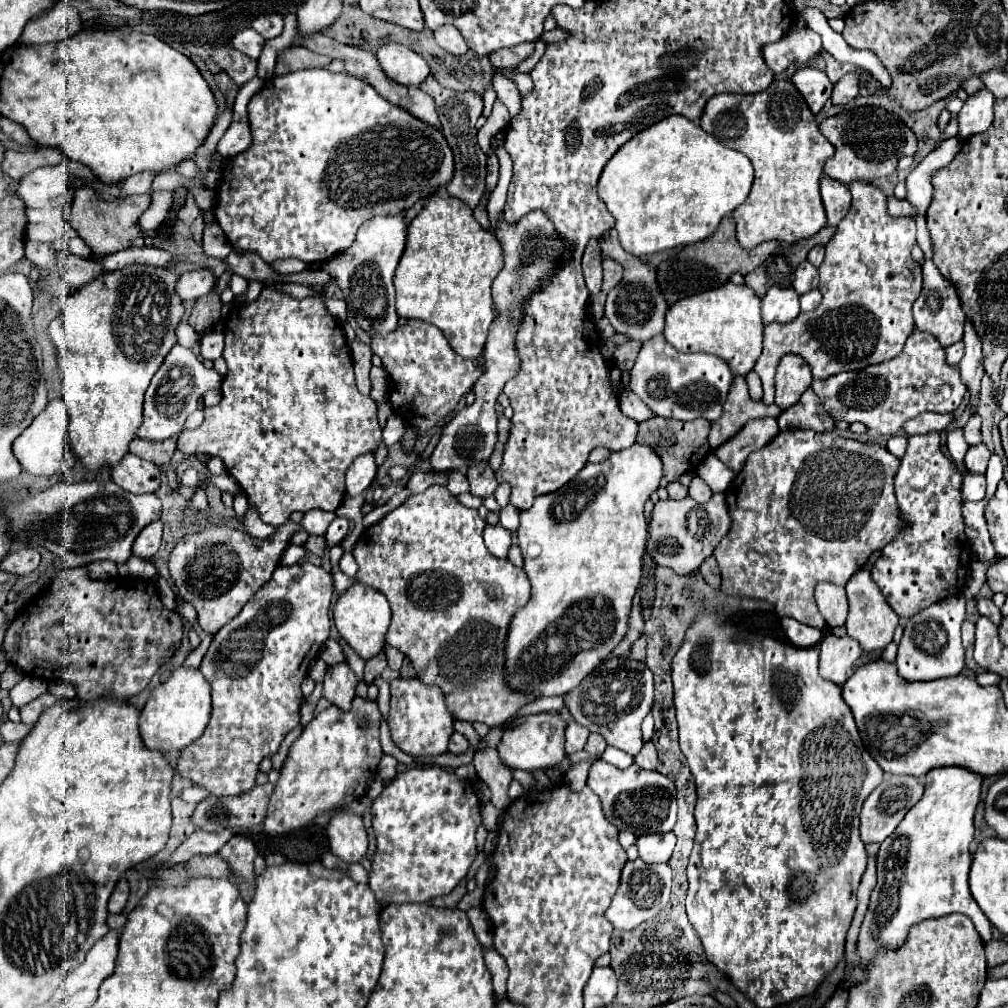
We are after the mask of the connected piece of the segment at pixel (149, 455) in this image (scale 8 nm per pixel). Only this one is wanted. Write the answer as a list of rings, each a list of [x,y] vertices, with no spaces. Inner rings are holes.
[[[136,437],[130,443],[130,451],[134,455],[162,467],[172,459],[172,455],[176,451],[176,437],[170,437],[170,441],[142,441],[140,437]]]

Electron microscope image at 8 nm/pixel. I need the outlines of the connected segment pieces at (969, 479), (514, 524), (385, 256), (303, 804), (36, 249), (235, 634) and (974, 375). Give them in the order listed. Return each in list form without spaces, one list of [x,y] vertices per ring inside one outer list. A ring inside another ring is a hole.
[[[966,473],[962,479],[962,499],[964,501],[980,501],[986,495],[986,479],[984,475]]]
[[[506,505],[500,509],[500,523],[510,529],[510,531],[516,531],[518,529],[518,509],[514,509],[514,505]]]
[[[404,211],[396,213],[394,217],[372,217],[370,221],[366,221],[366,225],[362,225],[362,229],[358,229],[354,245],[350,245],[350,249],[334,255],[330,261],[324,263],[324,269],[338,281],[340,289],[346,291],[344,299],[348,303],[352,319],[358,321],[362,331],[366,331],[368,335],[386,335],[398,325],[398,313],[394,307],[396,291],[392,277],[404,253],[406,229],[408,225]]]
[[[356,695],[350,711],[342,711],[334,705],[320,711],[290,747],[270,797],[264,831],[268,835],[282,835],[302,829],[312,823],[318,813],[362,797],[366,781],[376,773],[380,759],[380,709],[376,701]]]
[[[26,241],[26,259],[36,263],[38,267],[44,269],[54,269],[54,255],[56,251],[48,243],[36,243],[36,241]]]
[[[304,561],[304,565],[296,563],[296,565],[280,565],[276,567],[274,571],[274,577],[244,605],[244,609],[226,625],[222,627],[222,631],[216,633],[208,653],[204,655],[202,659],[202,665],[200,665],[200,671],[206,675],[206,679],[210,681],[212,685],[212,719],[208,723],[208,727],[204,729],[202,737],[194,743],[190,743],[186,749],[182,749],[180,753],[180,759],[176,763],[176,771],[190,779],[192,783],[208,789],[212,795],[216,797],[224,797],[224,795],[242,795],[246,791],[250,791],[254,787],[254,779],[256,779],[256,773],[258,773],[258,763],[266,757],[266,755],[274,755],[284,739],[284,735],[288,731],[292,731],[298,723],[300,723],[300,703],[302,703],[302,691],[300,691],[300,683],[302,679],[308,675],[308,667],[310,667],[310,661],[318,657],[318,649],[320,645],[328,639],[328,631],[330,631],[330,617],[328,617],[328,607],[330,607],[330,599],[332,599],[332,577],[328,571],[324,571],[322,567],[316,567],[308,561]]]
[[[968,319],[964,327],[964,343],[966,343],[966,353],[960,361],[960,373],[968,385],[968,391],[974,393],[974,397],[978,397],[980,379],[984,375],[984,369],[982,369],[984,353],[982,353],[982,343],[978,341],[978,333],[974,333],[974,323],[970,323]]]

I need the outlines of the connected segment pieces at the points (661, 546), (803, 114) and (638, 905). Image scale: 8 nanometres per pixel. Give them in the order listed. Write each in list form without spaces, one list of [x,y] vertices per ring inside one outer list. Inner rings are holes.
[[[722,493],[712,495],[708,503],[696,503],[692,497],[686,497],[682,501],[660,499],[654,503],[648,527],[650,539],[646,543],[646,549],[652,555],[652,559],[658,565],[674,569],[678,575],[686,575],[696,571],[700,563],[712,555],[714,547],[730,529],[730,515]]]
[[[776,77],[762,93],[714,95],[700,117],[700,127],[722,145],[744,153],[754,167],[754,183],[748,199],[734,209],[736,239],[744,249],[776,239],[792,245],[808,239],[826,225],[820,199],[820,175],[834,145],[820,133],[816,117],[808,109],[788,77]]]
[[[642,859],[628,861],[622,871],[618,893],[614,895],[606,919],[614,925],[614,929],[636,929],[640,923],[656,917],[670,899],[672,887],[672,871],[668,865],[648,865]]]

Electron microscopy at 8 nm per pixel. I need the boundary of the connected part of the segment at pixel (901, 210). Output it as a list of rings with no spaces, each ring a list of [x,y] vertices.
[[[896,195],[888,197],[888,211],[890,215],[910,215],[914,217],[914,205],[908,205],[904,199],[896,199]]]

